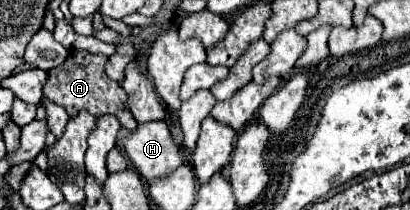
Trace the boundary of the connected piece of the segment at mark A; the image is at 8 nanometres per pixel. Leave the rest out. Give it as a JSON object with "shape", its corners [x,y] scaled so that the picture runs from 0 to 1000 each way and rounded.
{"shape":[[[173,243],[168,271],[149,310],[115,338],[115,386],[105,405],[105,443],[110,443],[110,462],[129,471],[134,490],[149,490],[173,557],[188,548],[188,529],[198,529],[198,519],[212,519],[232,557],[266,538],[266,548],[285,548],[290,586],[300,605],[310,605],[315,624],[324,624],[334,605],[334,576],[324,567],[324,548],[310,510],[310,452],[285,386],[276,386],[256,357],[251,319],[256,319],[256,262],[246,262],[246,252],[232,262],[217,243]]]}

